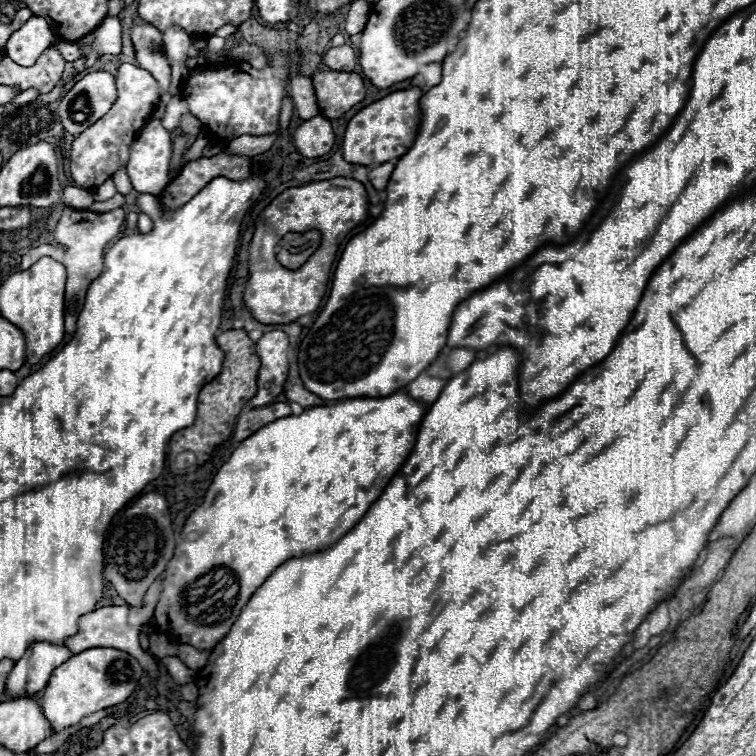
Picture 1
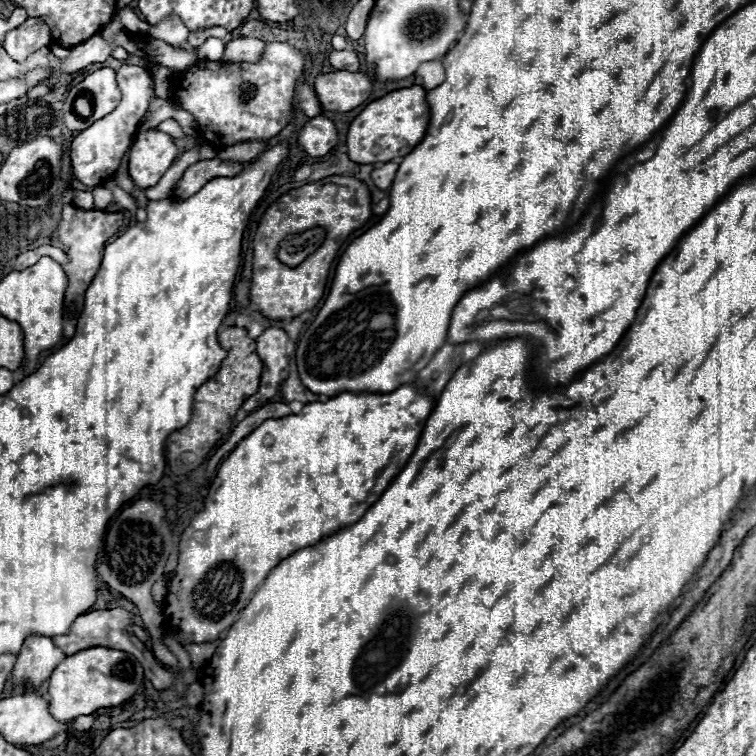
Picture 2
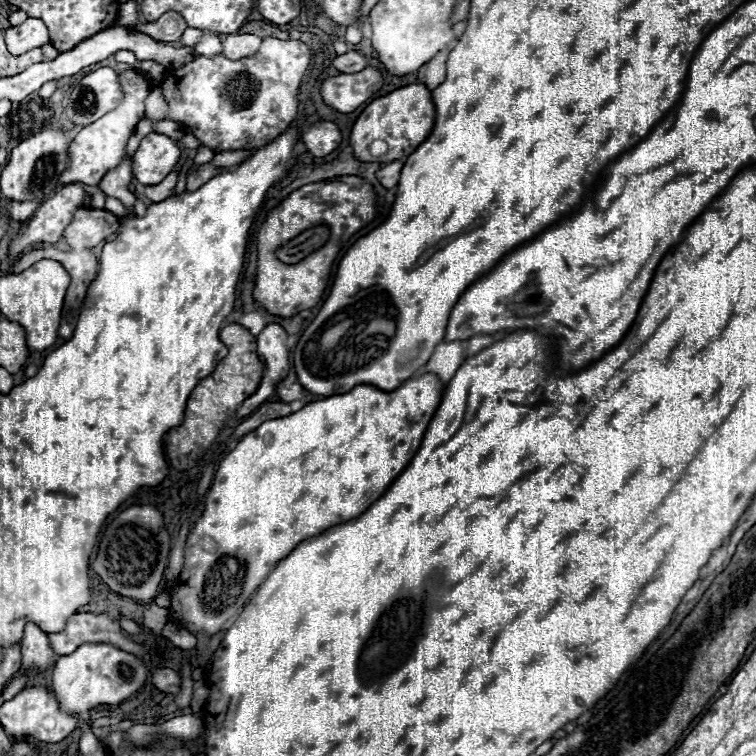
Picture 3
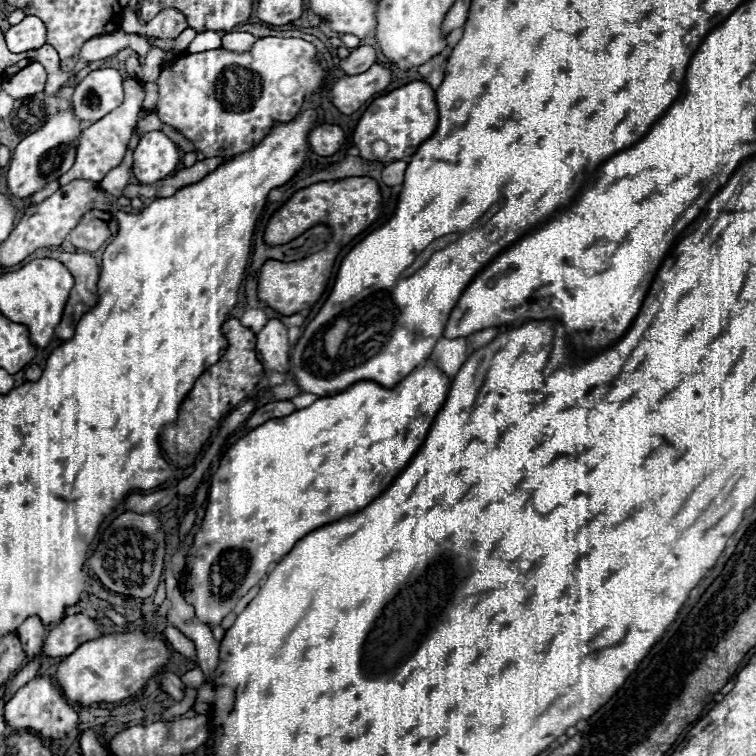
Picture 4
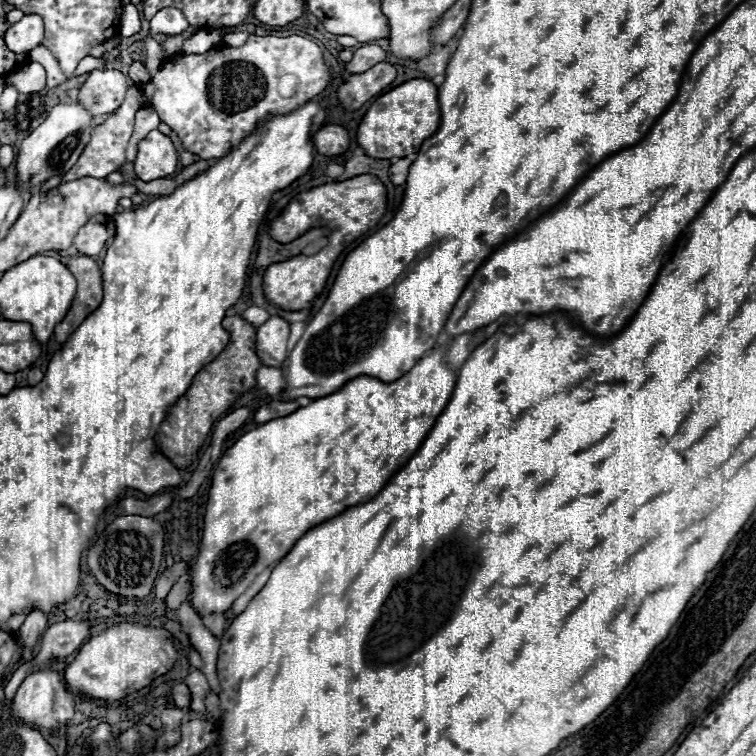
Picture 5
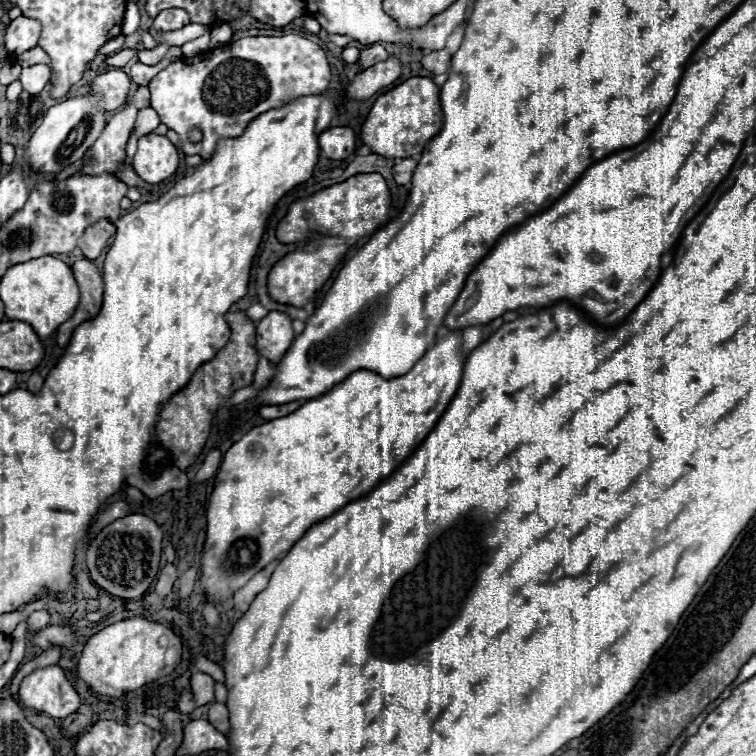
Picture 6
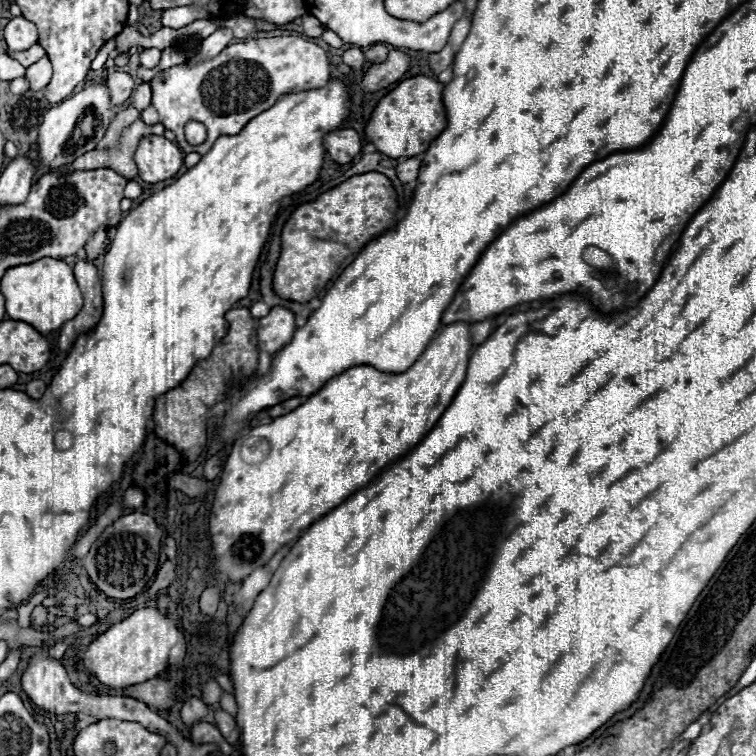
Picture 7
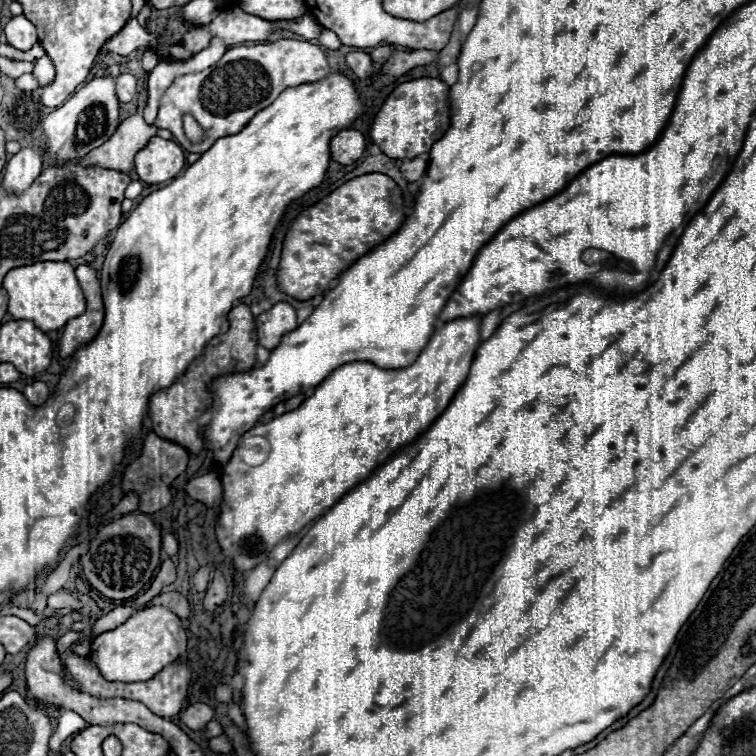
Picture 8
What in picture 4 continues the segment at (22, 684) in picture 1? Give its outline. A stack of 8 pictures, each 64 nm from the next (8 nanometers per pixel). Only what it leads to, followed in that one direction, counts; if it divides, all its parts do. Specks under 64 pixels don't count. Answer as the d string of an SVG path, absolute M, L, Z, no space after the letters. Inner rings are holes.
M30 616L18 628L18 638L20 638L28 658L40 656L42 646L44 646L44 638L46 638L46 626L42 624L42 620L38 616Z

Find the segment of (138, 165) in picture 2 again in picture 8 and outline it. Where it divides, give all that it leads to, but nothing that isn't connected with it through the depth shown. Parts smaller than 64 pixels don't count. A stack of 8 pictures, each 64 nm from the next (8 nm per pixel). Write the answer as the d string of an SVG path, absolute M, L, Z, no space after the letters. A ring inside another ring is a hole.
M154 136L136 154L134 164L142 182L162 184L166 180L176 178L182 172L186 164L186 152L176 142Z

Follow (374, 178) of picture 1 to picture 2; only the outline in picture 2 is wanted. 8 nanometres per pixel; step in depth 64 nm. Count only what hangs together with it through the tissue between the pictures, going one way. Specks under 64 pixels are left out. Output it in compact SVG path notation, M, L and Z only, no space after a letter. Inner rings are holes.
M392 160L392 162L386 162L382 168L376 168L374 170L374 184L382 190L390 188L394 178L396 178L396 172L398 172L398 166L400 162L398 160Z

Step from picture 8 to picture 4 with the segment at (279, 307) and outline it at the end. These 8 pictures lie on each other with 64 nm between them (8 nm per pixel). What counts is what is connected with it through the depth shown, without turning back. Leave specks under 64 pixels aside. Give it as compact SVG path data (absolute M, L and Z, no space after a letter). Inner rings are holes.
M280 320L268 324L256 334L256 352L266 372L288 372L288 328Z

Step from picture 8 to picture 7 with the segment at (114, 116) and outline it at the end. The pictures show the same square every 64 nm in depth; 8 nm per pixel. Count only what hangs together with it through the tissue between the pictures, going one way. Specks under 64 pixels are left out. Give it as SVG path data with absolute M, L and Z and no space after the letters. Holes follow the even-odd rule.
M90 84L78 94L70 96L68 100L60 102L58 106L50 108L44 114L44 120L40 124L40 134L38 134L38 158L42 164L46 164L50 170L62 168L70 162L74 162L78 156L84 156L86 152L94 150L98 142L104 138L110 122L114 120L116 112L112 110L110 102L110 90L106 84ZM84 120L94 120L94 132L84 132L82 122Z

